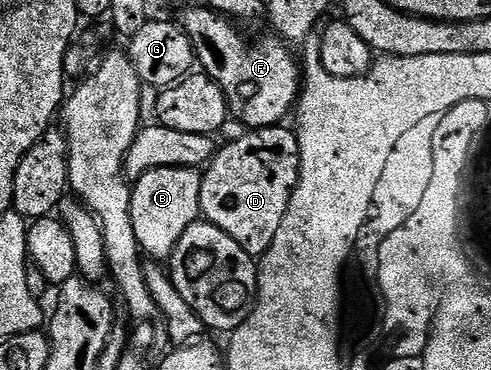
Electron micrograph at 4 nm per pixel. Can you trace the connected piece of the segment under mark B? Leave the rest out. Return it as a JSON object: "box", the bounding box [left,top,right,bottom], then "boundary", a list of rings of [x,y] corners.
{"box":[131,168,203,262],"boundary":[[[158,168],[145,173],[140,180],[134,181],[131,189],[131,221],[133,234],[137,234],[137,242],[144,257],[155,262],[170,261],[181,234],[185,234],[185,230],[189,230],[189,226],[200,219],[202,185],[203,172],[197,168]]]}

